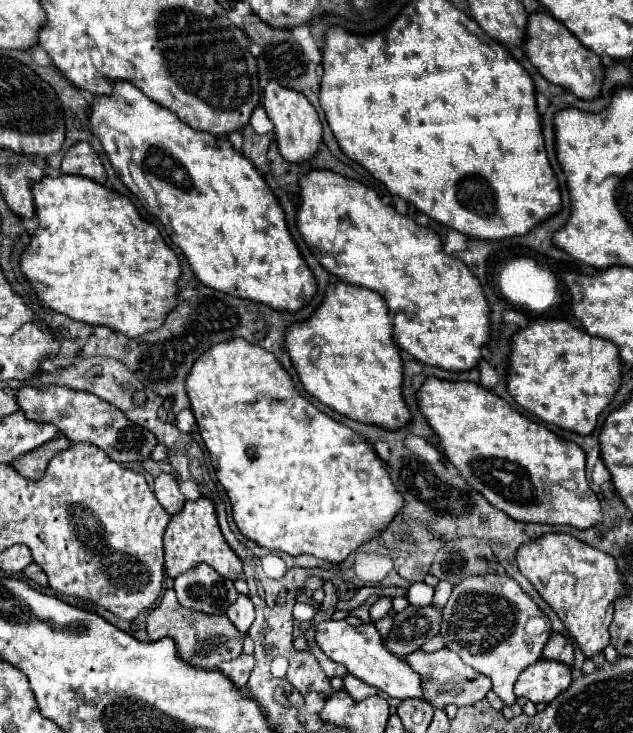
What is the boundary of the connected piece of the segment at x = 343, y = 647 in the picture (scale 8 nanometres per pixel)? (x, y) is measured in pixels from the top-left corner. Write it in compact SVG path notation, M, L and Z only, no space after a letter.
M332 620L332 622L322 622L316 626L316 644L320 650L332 658L334 662L342 664L348 668L350 674L360 678L362 682L386 692L392 698L404 700L404 698L424 698L422 692L422 676L412 670L412 666L400 658L390 654L380 638L378 630L374 624L362 624L362 626L350 626L346 620Z

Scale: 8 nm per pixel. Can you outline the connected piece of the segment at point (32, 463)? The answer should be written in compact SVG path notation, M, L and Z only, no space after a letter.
M56 436L54 440L50 440L48 444L42 444L38 446L36 450L32 452L26 452L24 456L16 458L14 462L10 462L10 466L24 478L40 478L44 474L44 468L48 466L48 462L52 460L52 456L56 456L56 452L64 450L68 446L68 440L66 436Z

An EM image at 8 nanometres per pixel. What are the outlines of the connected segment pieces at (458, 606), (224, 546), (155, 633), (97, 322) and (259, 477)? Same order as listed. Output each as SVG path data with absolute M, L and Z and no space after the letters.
M470 576L452 588L452 596L442 610L440 636L444 638L446 648L492 678L492 690L508 706L516 702L512 692L516 678L526 666L542 658L550 634L550 618L510 576Z
M200 496L194 502L188 500L184 508L170 518L170 524L164 534L164 550L166 550L166 574L172 580L178 578L182 572L196 568L198 564L208 564L218 574L230 580L236 580L242 574L242 560L232 552L232 548L224 540L216 520L214 502L206 496Z
M166 590L158 608L146 616L146 632L150 640L160 640L164 636L170 636L176 642L178 658L190 666L204 670L212 670L216 664L232 660L242 654L242 634L228 620L228 616L208 616L204 612L186 610L176 600L174 590Z
M46 176L32 188L32 192L40 226L34 232L28 250L22 254L20 268L38 298L48 308L72 320L92 326L108 326L128 338L158 330L166 316L178 306L176 282L180 278L180 258L164 242L158 228L144 220L126 196L82 176Z
M246 340L216 344L216 348L210 348L196 360L188 374L186 388L218 482L232 502L234 522L238 530L258 546L282 550L292 556L312 554L340 564L358 546L384 532L404 508L404 498L392 484L374 446L364 442L352 428L338 424L310 404L296 390L290 374L276 356L264 348L248 344Z

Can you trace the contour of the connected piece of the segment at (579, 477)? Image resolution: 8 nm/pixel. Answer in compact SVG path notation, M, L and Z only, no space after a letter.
M428 378L418 390L418 404L440 438L448 460L492 506L500 508L518 522L568 524L580 530L602 522L600 500L586 478L586 454L578 444L568 442L550 432L546 426L528 420L506 400L474 382L446 382Z

